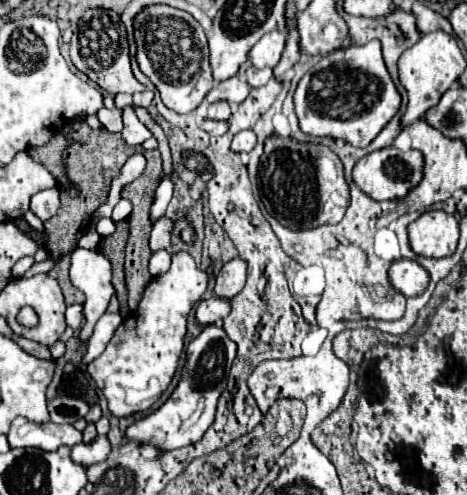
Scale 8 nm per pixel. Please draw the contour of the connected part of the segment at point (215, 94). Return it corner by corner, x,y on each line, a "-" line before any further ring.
232,76
224,82
218,82
208,94
206,94
206,100
208,102
218,102
218,100
226,100
230,104
240,104
242,100
246,100
246,96
250,94
250,86
244,78
240,76

